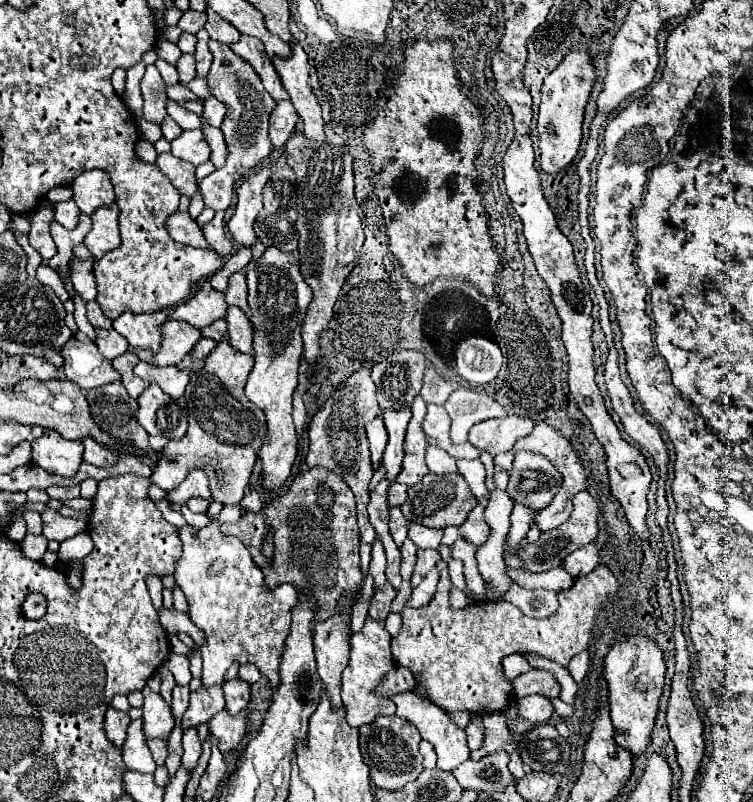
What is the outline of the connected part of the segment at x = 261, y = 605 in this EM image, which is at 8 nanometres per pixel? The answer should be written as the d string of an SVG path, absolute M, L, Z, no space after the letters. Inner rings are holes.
M211 522L209 526L197 530L193 526L183 526L181 530L183 554L179 564L175 564L175 582L181 586L187 604L189 604L189 618L191 622L205 632L205 644L199 646L199 654L203 660L203 686L213 686L223 682L223 674L234 662L241 665L252 663L259 668L259 672L269 678L271 686L279 686L279 648L283 648L283 640L287 638L291 626L291 608L295 606L297 590L291 584L281 584L273 590L265 590L263 574L251 560L249 550L235 540L235 536L223 536L219 532L219 524Z

